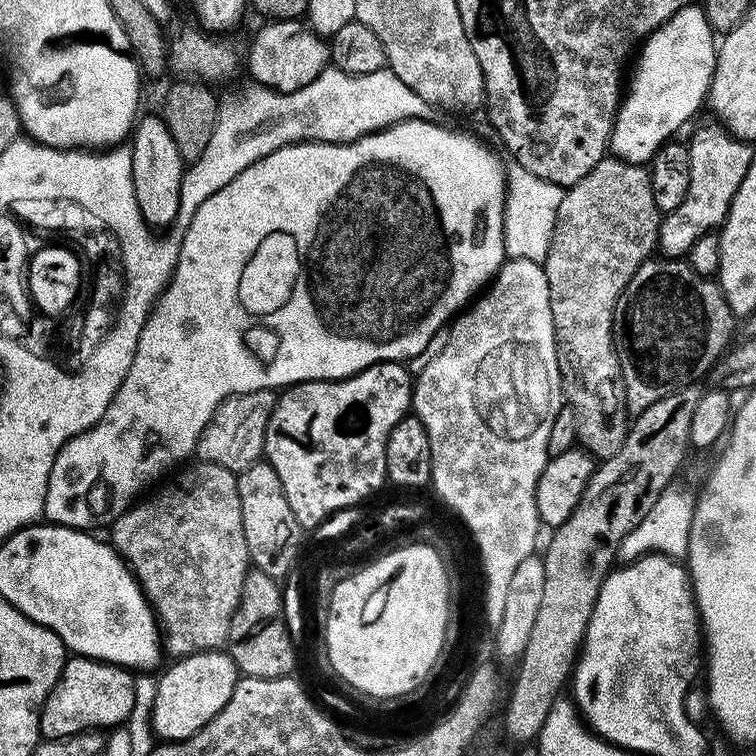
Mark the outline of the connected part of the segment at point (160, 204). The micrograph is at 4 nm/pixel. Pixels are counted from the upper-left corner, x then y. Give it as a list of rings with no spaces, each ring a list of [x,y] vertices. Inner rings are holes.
[[[159,115],[142,116],[135,121],[135,132],[130,140],[132,181],[134,194],[139,198],[141,216],[145,217],[151,229],[159,230],[170,225],[176,217],[182,161],[178,146],[174,146],[174,138],[170,138],[163,119]]]

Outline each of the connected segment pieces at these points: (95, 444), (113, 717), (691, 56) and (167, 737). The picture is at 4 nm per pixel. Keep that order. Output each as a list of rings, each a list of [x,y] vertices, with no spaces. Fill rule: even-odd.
[[[376,131],[376,140],[371,140],[367,135],[352,143],[288,144],[254,162],[228,185],[206,198],[186,230],[171,283],[160,293],[148,314],[148,320],[138,338],[134,362],[118,386],[108,407],[108,414],[103,415],[93,428],[87,428],[82,434],[65,442],[58,458],[52,463],[44,503],[45,521],[77,529],[83,526],[88,530],[96,530],[92,528],[99,524],[111,525],[141,495],[139,492],[147,484],[154,483],[179,460],[195,453],[196,443],[212,420],[214,410],[218,410],[220,403],[229,400],[231,396],[283,390],[307,380],[347,380],[371,364],[408,362],[411,356],[422,355],[428,343],[436,335],[439,337],[445,325],[499,272],[506,255],[504,226],[496,212],[469,214],[459,212],[457,208],[448,208],[448,212],[428,212],[428,208],[424,208],[424,212],[420,212],[420,200],[416,200],[416,208],[412,208],[412,200],[404,196],[404,180],[408,180],[408,176],[396,176],[396,172],[392,172],[392,164],[384,164],[384,148],[380,148],[380,140],[384,140],[384,135]]]
[[[73,655],[71,659],[64,665],[64,672],[60,675],[60,681],[52,687],[52,692],[44,700],[44,706],[40,710],[40,735],[46,740],[61,740],[70,736],[70,730],[64,726],[68,726],[70,720],[62,720],[62,732],[56,732],[56,724],[46,724],[46,714],[52,714],[52,722],[56,722],[60,718],[60,698],[56,695],[62,688],[72,688],[72,690],[84,690],[84,702],[86,702],[86,710],[100,710],[100,714],[94,718],[94,722],[82,726],[82,732],[91,732],[93,730],[115,729],[128,715],[132,712],[132,707],[136,704],[136,684],[133,681],[134,676],[131,671],[122,674],[122,666],[118,670],[114,670],[114,664],[105,662],[100,667],[100,672],[96,672],[96,676],[92,676],[92,668],[94,668],[94,659],[86,656]],[[92,680],[96,680],[92,684]],[[68,682],[68,686],[62,686]]]
[[[700,6],[678,10],[678,14],[674,14],[662,27],[650,33],[635,57],[636,69],[633,72],[631,69],[626,95],[616,113],[610,141],[611,151],[615,155],[633,162],[651,161],[660,145],[671,137],[668,135],[678,131],[699,110],[700,104],[702,108],[712,86],[712,76],[716,72],[718,44],[715,39],[712,41],[712,38],[714,31],[711,22],[707,20],[707,14]]]
[[[224,650],[196,652],[173,664],[176,664],[173,668],[165,670],[152,700],[152,728],[164,742],[185,740],[206,726],[206,722],[230,702],[230,694],[238,679],[236,663]]]

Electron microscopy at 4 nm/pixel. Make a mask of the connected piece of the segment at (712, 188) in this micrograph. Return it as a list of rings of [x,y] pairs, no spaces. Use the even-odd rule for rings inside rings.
[[[719,122],[704,124],[688,144],[690,154],[690,186],[686,190],[686,198],[682,198],[682,206],[678,210],[667,213],[660,222],[660,238],[658,248],[665,257],[680,258],[694,246],[696,239],[702,234],[719,229],[723,225],[732,205],[734,194],[738,194],[738,186],[742,186],[742,178],[746,178],[746,170],[750,170],[750,162],[754,159],[752,144],[746,140],[739,140],[729,129]]]

